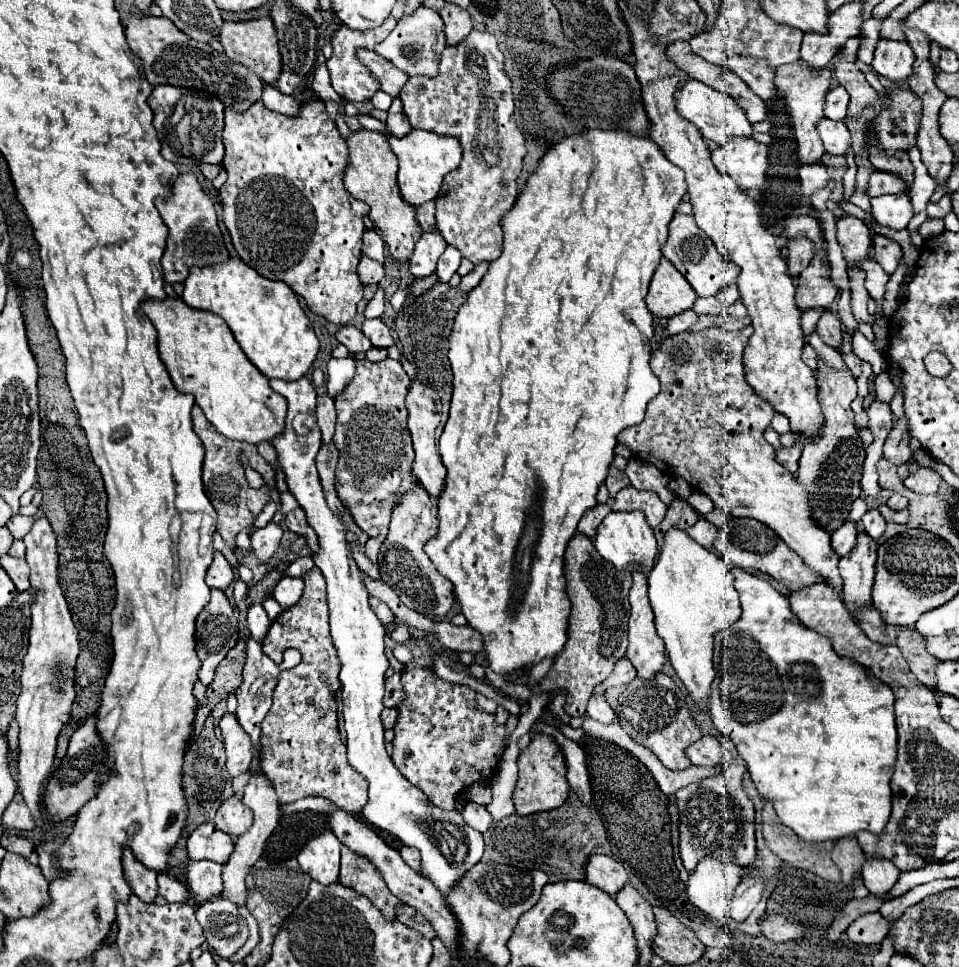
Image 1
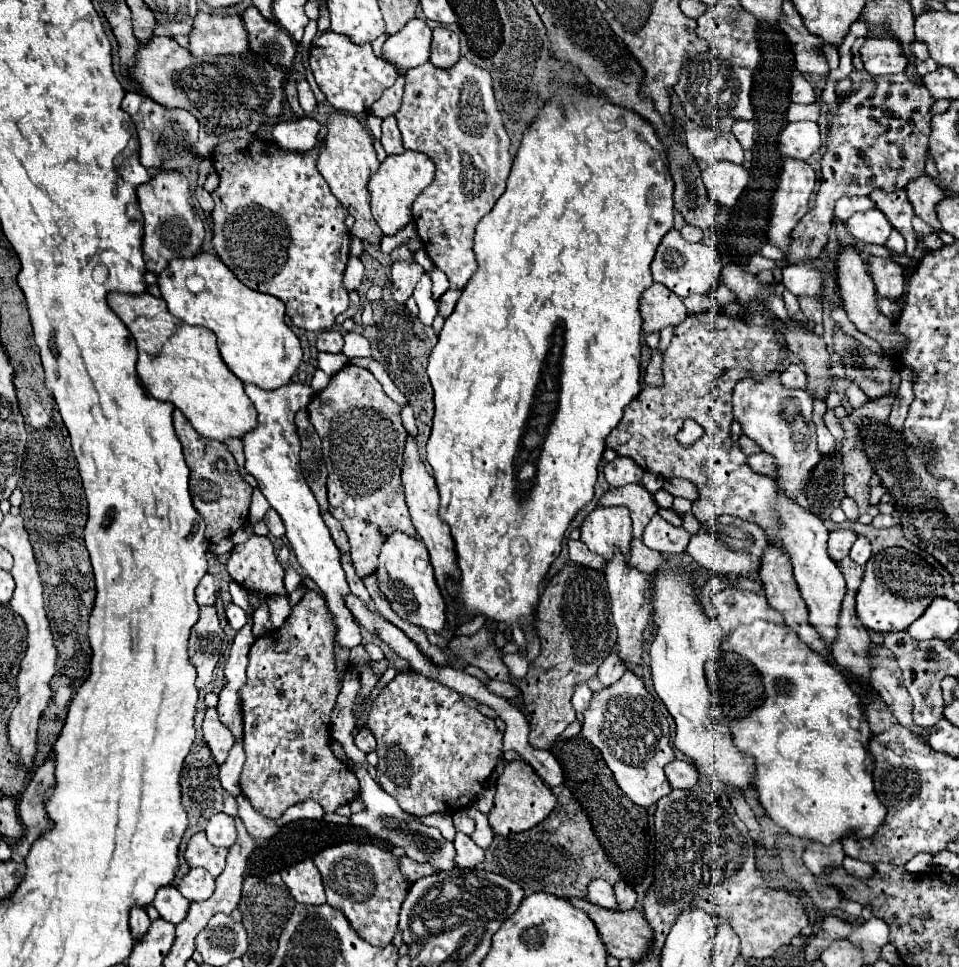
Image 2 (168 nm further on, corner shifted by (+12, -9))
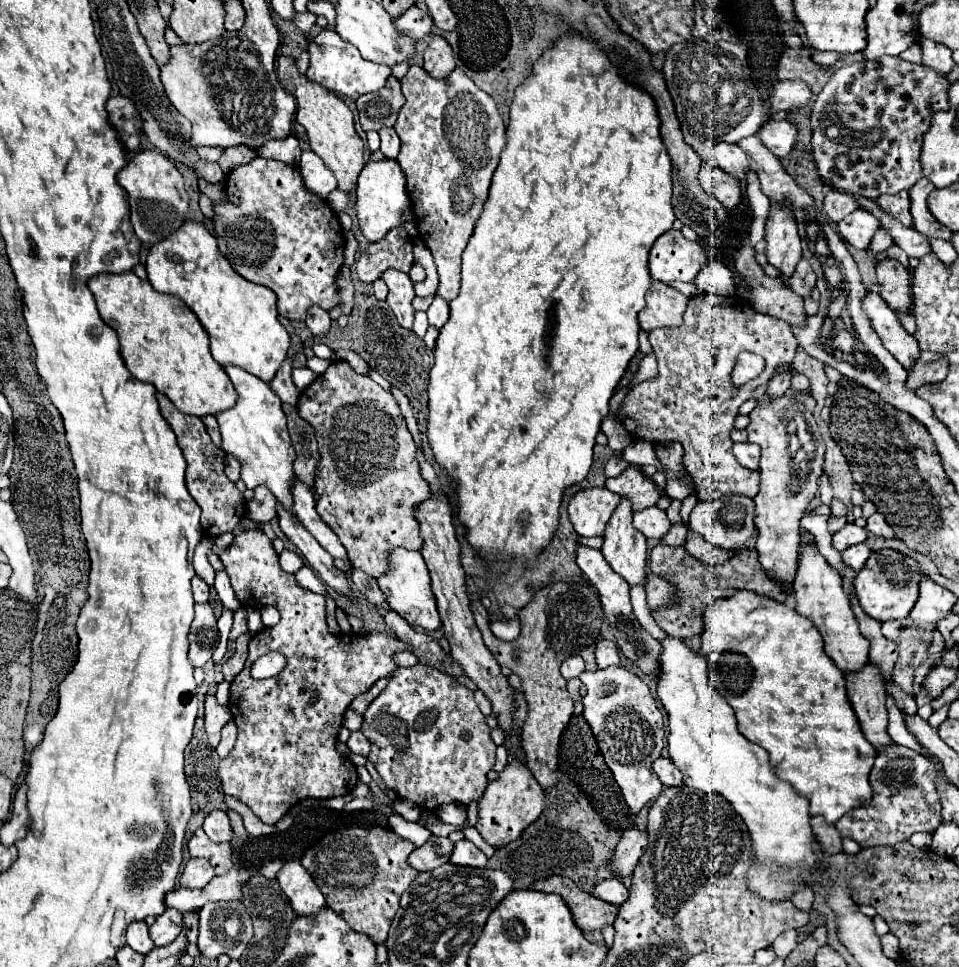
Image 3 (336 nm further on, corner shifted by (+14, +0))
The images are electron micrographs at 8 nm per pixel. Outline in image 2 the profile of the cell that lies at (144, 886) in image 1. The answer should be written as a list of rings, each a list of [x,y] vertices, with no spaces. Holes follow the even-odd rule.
[[[132,908],[132,912],[130,912],[130,932],[132,932],[134,942],[140,942],[148,928],[150,928],[150,918],[148,918],[146,910]]]

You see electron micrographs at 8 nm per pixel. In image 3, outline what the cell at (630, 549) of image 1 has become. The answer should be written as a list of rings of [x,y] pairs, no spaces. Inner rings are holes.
[[[594,487],[578,491],[568,505],[574,531],[582,537],[600,537],[618,503],[620,497],[608,489]]]

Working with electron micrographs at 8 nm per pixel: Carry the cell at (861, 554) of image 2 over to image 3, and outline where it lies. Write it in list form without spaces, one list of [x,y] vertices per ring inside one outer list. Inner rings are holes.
[[[862,543],[862,545],[852,545],[850,549],[846,549],[846,551],[842,553],[842,559],[844,559],[844,563],[848,563],[848,565],[854,567],[856,571],[860,571],[860,569],[864,567],[864,563],[868,561],[870,553],[872,553],[872,551],[868,549],[866,543]]]

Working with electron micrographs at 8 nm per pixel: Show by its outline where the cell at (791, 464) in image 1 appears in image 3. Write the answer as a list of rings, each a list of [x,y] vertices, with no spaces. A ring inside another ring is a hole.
[[[734,443],[732,453],[736,455],[738,463],[742,467],[748,467],[752,471],[758,471],[758,463],[760,463],[760,447],[752,445],[752,443]]]

